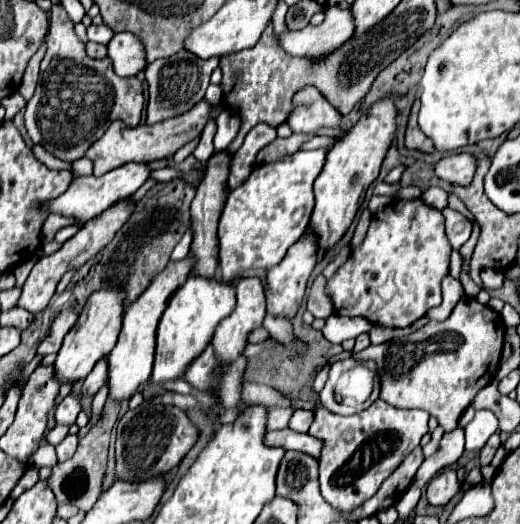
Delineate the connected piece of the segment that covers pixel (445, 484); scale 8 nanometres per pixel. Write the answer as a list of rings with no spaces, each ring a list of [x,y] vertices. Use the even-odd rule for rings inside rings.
[[[446,469],[440,475],[432,477],[428,483],[426,495],[432,505],[446,505],[458,491],[462,489],[462,483],[458,481],[458,475],[454,469]]]

